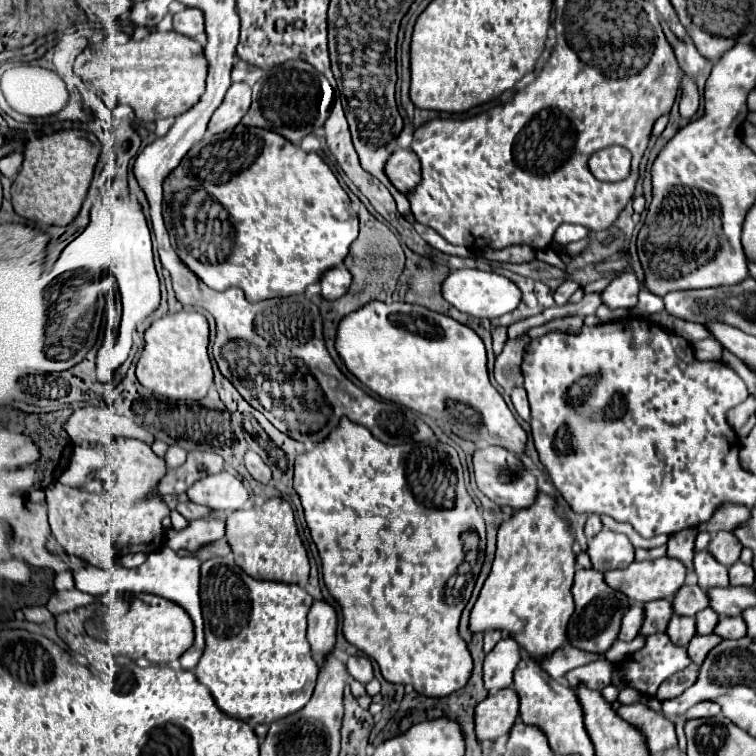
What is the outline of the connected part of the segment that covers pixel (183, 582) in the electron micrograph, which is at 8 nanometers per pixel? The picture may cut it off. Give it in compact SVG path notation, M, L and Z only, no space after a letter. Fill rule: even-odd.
M162 547L160 551L150 553L146 563L140 565L138 569L126 569L122 565L116 565L112 569L110 589L118 591L118 593L152 593L152 595L176 601L194 619L196 639L194 639L192 647L188 651L184 651L184 655L180 657L182 669L194 671L196 663L200 661L200 657L204 653L204 631L202 631L204 621L202 621L202 609L200 609L200 597L198 597L198 589L200 589L200 561L196 557L192 557L192 555L178 557L172 549Z

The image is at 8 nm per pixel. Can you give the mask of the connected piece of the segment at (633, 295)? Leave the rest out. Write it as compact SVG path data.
M630 271L622 273L620 277L614 277L610 285L600 293L600 299L602 305L606 305L608 309L630 309L638 301L638 291L640 291L640 281Z

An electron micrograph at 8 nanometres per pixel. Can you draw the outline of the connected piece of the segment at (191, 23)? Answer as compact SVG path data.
M184 9L174 15L174 31L186 35L186 37L196 37L204 33L204 15L200 9Z

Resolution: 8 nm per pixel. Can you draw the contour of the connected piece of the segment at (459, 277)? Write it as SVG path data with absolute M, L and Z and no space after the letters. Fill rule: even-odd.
M456 269L456 271L450 271L450 275L442 281L442 297L462 313L468 313L480 319L482 317L496 319L518 307L520 289L510 279L496 273L486 273L480 269Z

